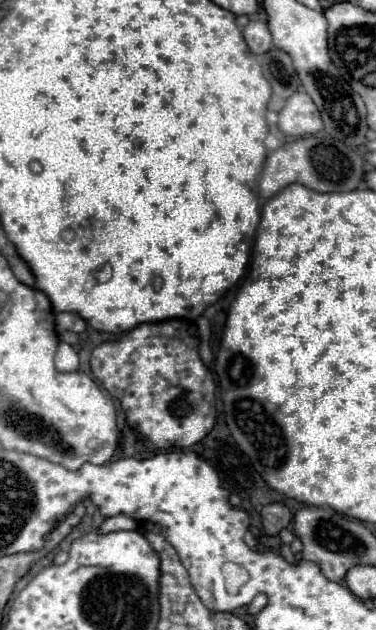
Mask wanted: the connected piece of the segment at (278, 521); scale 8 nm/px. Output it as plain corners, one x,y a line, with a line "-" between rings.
282,503
266,505
266,507
260,511
260,517
262,517
264,531
266,531
268,535
278,535
278,531
284,529
284,527
288,527
288,523
292,521
290,509
284,507

